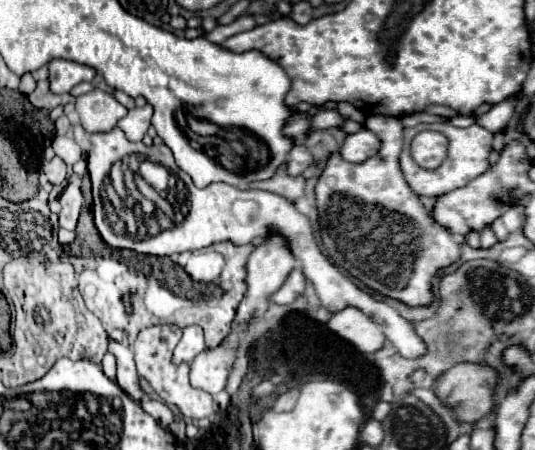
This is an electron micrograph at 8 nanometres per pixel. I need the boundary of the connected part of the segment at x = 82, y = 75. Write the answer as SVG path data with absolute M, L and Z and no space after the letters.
M52 59L48 63L50 71L50 91L52 93L68 93L74 85L82 81L92 81L96 71L92 67L66 61L66 59Z

